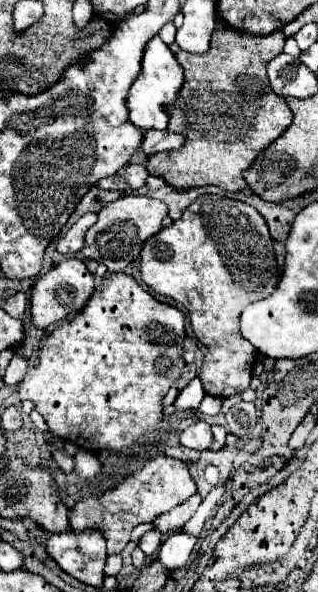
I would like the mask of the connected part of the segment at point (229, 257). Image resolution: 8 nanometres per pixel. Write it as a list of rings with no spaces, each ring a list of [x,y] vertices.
[[[197,197],[181,219],[143,243],[141,279],[155,293],[187,307],[197,341],[209,347],[199,373],[205,391],[231,397],[249,389],[257,351],[239,335],[239,315],[249,303],[271,295],[279,283],[273,239],[259,211],[229,197]]]

